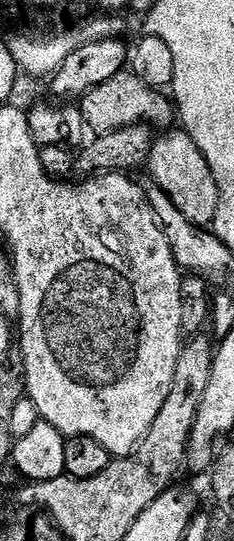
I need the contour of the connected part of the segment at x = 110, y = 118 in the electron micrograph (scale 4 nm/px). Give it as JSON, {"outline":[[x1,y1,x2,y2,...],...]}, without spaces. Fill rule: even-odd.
{"outline":[[132,71,111,75,107,83,99,83,89,94,81,98,79,108,90,134,110,133,123,127,146,124,157,131,165,131,175,121,175,106,162,90,147,87]]}

